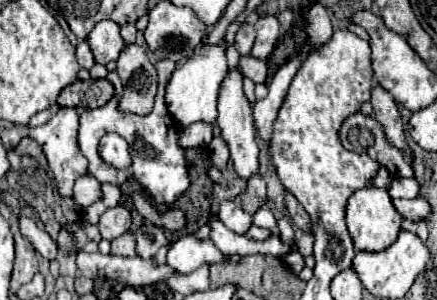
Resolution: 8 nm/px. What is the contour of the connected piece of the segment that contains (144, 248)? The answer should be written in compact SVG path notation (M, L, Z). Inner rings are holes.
M145 223L137 233L137 255L141 255L143 259L153 257L163 245L167 245L167 237L163 233L161 227L155 227L151 223Z

